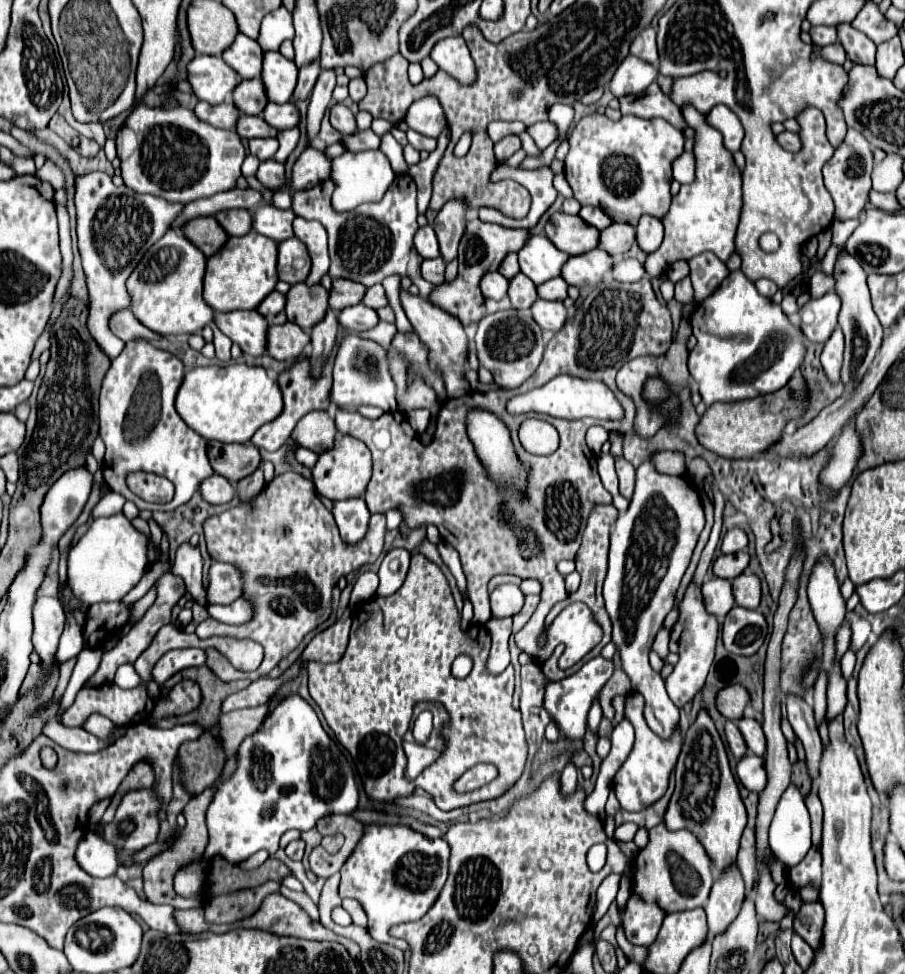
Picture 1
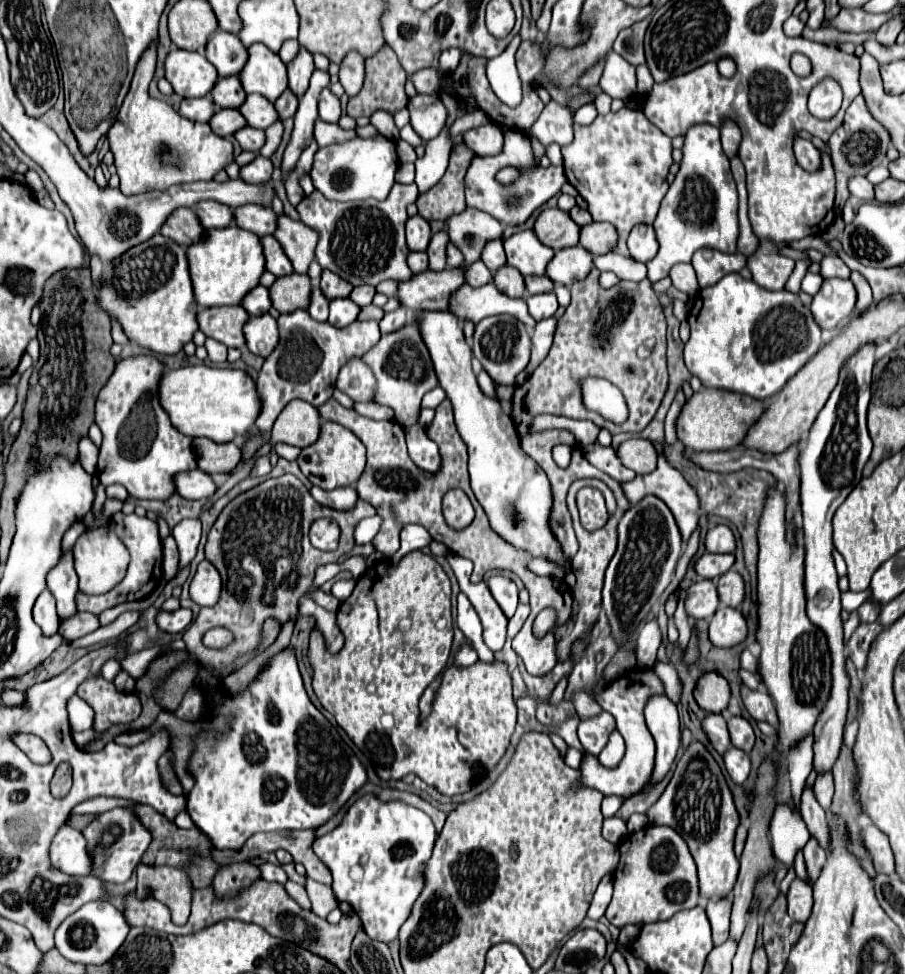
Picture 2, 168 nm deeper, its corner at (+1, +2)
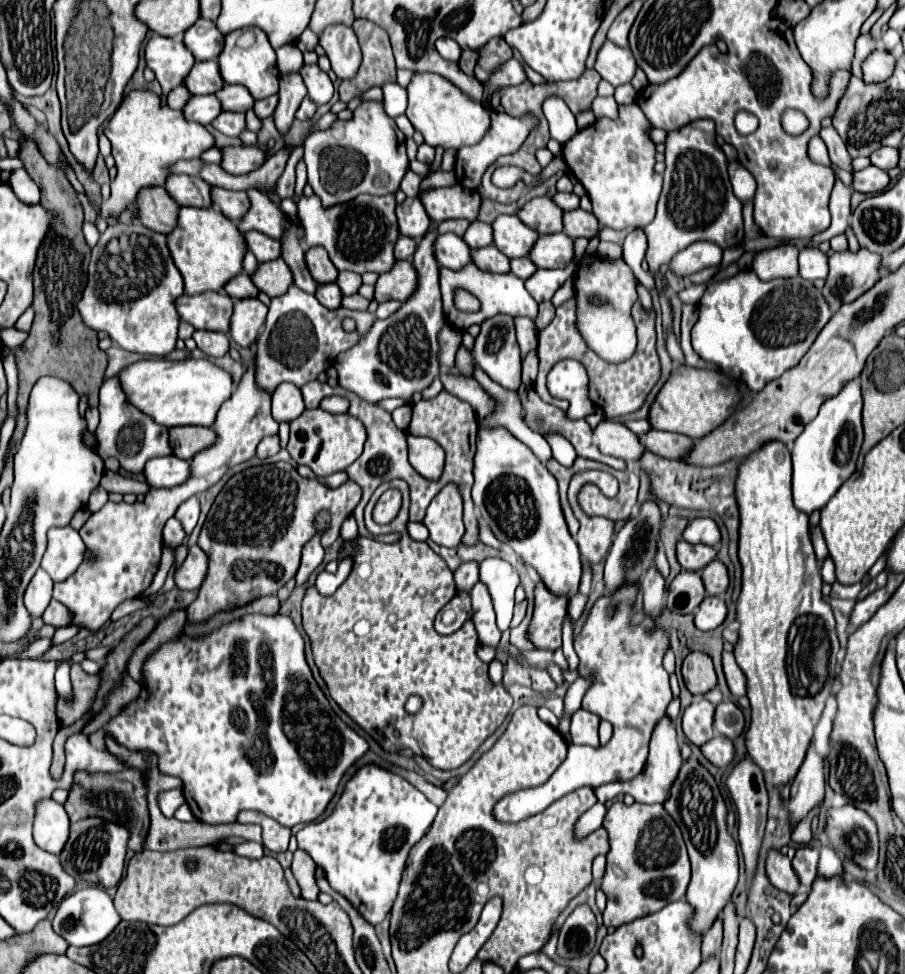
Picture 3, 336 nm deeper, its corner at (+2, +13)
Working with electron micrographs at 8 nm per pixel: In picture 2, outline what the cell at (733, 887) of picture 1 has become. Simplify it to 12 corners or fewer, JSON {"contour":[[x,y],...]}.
{"contour":[[729,899],[707,903],[713,943],[729,939]]}

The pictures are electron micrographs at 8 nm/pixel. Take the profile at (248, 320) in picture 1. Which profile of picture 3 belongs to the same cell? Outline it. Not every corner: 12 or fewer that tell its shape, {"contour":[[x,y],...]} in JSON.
{"contour":[[226,292],[180,296],[180,318],[228,334],[234,300]]}

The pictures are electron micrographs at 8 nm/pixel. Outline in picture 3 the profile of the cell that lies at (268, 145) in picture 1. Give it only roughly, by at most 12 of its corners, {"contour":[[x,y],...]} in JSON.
{"contour":[[222,112],[212,126],[226,136],[240,136],[246,114]]}

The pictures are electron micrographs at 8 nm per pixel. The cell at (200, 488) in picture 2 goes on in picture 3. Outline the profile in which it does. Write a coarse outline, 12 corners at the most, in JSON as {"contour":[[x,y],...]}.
{"contour":[[152,458],[144,476],[152,488],[174,488],[188,480],[190,462]]}

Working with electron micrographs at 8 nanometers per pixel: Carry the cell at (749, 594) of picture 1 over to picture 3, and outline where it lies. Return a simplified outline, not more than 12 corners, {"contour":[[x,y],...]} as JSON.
{"contour":[[720,560],[702,570],[710,596],[726,594],[728,568]]}

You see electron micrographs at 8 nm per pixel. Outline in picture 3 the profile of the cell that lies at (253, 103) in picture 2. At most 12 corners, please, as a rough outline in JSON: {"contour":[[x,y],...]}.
{"contour":[[226,84],[216,96],[230,112],[252,110],[248,88]]}

